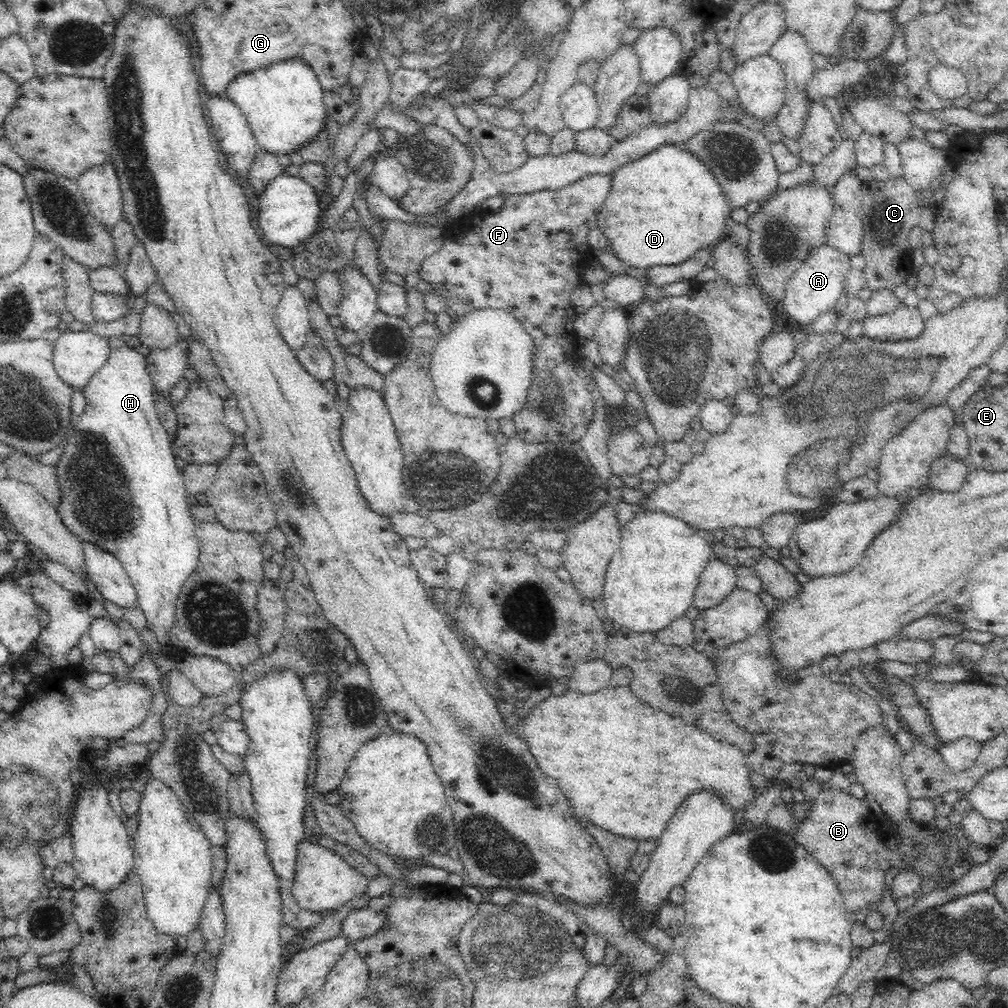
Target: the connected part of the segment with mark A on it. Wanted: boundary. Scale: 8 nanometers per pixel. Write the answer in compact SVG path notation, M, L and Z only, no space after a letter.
M827 242L810 249L810 255L790 277L780 307L790 314L790 318L805 325L809 325L819 314L836 310L836 302L844 289L844 280L851 271L850 257L828 246Z

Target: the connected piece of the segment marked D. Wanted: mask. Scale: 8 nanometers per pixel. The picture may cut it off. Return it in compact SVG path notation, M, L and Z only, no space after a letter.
M664 144L652 152L611 172L609 195L599 208L597 227L609 241L609 250L629 267L646 268L682 264L700 249L711 247L725 233L726 219L732 208L724 200L714 175L691 152L675 144Z

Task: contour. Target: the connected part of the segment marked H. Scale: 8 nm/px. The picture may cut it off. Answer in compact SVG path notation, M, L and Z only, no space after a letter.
M128 345L118 348L110 348L107 354L105 363L98 369L93 377L90 378L88 384L83 388L83 395L86 401L86 406L80 416L80 420L72 428L70 438L65 442L62 458L56 464L56 479L61 493L61 500L58 506L54 506L58 515L61 517L62 523L77 537L80 541L92 542L96 546L114 554L116 558L122 563L124 570L132 579L135 594L140 608L146 616L147 626L155 632L158 642L160 643L160 651L170 655L167 647L172 645L170 643L168 632L173 625L174 613L176 607L176 600L180 596L180 590L185 583L185 580L190 576L190 573L195 569L199 558L199 540L196 537L195 525L190 517L190 505L188 503L187 491L185 488L185 481L182 477L181 470L176 468L176 456L172 451L172 443L168 431L160 423L158 418L158 411L154 406L154 392L155 386L153 378L148 372L146 366L146 357L135 348Z

